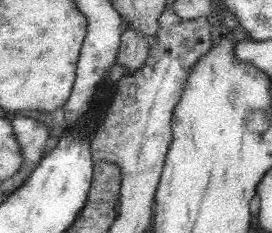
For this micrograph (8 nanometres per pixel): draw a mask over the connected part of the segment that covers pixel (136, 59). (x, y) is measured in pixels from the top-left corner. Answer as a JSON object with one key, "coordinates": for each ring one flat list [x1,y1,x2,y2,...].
{"coordinates":[[126,27,125,32,121,34,121,46,115,65,123,66,125,75,131,75,147,61,149,48,147,37,131,27]]}

